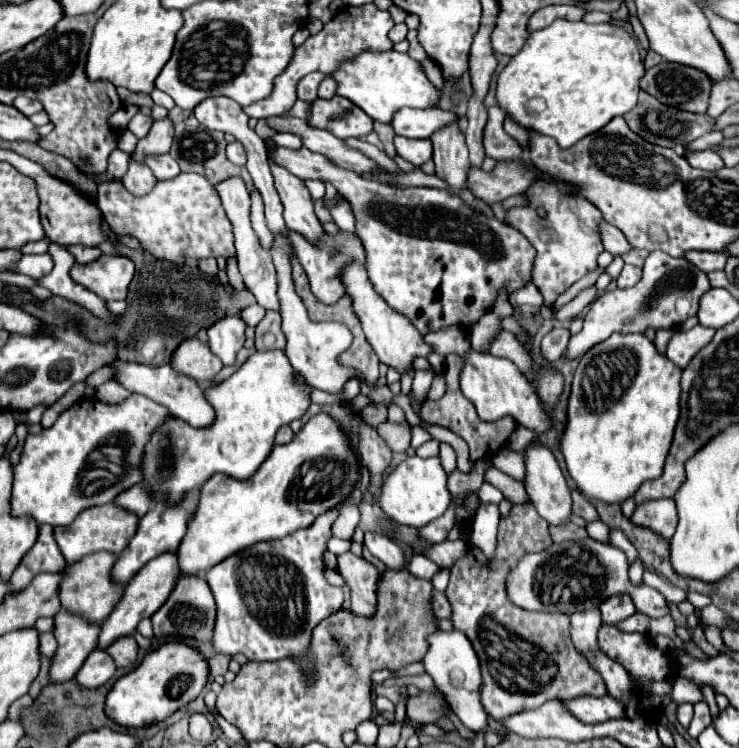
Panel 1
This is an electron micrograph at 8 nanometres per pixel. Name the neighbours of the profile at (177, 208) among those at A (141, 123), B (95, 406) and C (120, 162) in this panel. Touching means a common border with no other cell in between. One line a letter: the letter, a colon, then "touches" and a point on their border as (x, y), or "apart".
A: apart
B: apart
C: touches (108, 180)

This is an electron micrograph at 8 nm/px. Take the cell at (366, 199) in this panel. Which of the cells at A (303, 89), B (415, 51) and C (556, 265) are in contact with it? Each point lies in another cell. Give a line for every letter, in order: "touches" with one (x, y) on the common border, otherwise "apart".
A: apart
B: apart
C: touches (528, 242)

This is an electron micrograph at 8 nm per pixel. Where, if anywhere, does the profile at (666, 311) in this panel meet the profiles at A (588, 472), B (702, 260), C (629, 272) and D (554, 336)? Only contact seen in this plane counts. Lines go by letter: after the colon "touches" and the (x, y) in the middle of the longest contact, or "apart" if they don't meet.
A: touches (609, 336)
B: touches (694, 265)
C: touches (636, 283)
D: touches (567, 344)

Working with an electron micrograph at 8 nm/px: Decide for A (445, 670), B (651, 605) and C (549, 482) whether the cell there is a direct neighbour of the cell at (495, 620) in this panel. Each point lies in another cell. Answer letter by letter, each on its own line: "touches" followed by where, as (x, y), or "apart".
A: touches (479, 667)
B: touches (524, 607)
C: touches (539, 514)

